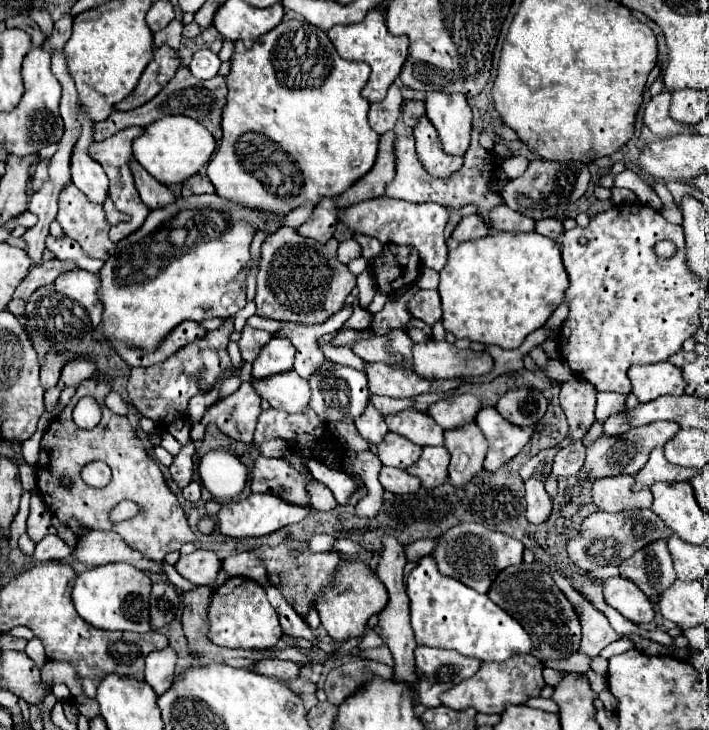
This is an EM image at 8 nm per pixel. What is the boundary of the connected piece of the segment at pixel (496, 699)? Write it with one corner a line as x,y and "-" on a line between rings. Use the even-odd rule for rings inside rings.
529,653
511,657
509,661
501,661
501,663
483,663
481,669
471,679
465,679
453,689
445,691
441,695
441,703
455,711
473,707
479,713
503,713
505,705
521,705
541,693
541,689
545,687
541,671
543,671
541,661
537,661

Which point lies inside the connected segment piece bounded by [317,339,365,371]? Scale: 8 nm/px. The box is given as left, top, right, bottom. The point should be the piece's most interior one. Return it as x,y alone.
337,353

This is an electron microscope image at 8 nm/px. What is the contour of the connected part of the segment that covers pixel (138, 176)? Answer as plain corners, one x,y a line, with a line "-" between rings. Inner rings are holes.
133,157
129,159
129,167
131,167
131,173
135,177
135,187
143,199
143,203
149,209
157,209
157,207
173,203
175,195
171,193
171,189
167,185
159,183
157,179
153,179

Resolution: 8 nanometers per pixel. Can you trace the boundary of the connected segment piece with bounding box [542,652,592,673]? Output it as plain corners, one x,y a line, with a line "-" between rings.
575,652
571,657
561,660
544,661
542,664
544,667
549,667
561,671
567,671
571,673
585,673
589,670
592,658
586,656
583,653

